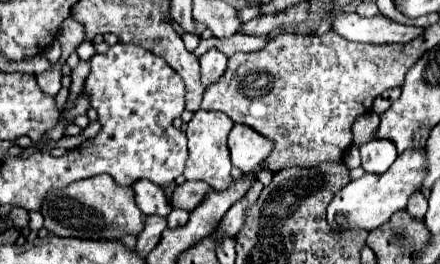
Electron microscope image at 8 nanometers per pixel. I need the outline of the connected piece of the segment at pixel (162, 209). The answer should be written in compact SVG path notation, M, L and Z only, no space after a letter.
M138 181L132 185L134 195L136 195L136 205L144 215L162 215L166 217L172 207L164 195L164 191L158 185L152 185L150 181Z

